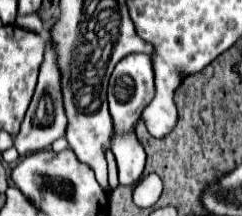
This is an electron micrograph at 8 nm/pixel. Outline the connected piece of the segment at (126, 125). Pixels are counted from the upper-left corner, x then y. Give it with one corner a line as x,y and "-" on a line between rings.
131,53
123,57
111,79
109,79
109,113
113,117
113,135
111,135
111,151
117,159
117,169
119,169
119,183
121,185
135,185
141,179
143,167
145,167
145,151
139,145
139,139
135,135
135,123
141,117
141,111
151,103
153,99
153,67
151,67
151,57
143,53

